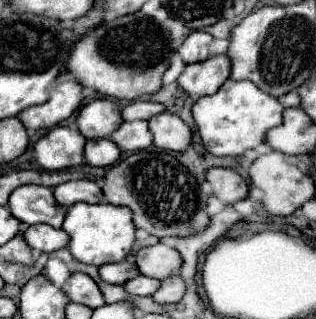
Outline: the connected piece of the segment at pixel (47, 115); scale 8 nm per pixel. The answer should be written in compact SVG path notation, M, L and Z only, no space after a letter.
M70 78L66 82L58 82L50 88L50 98L44 104L26 108L18 114L22 124L28 130L38 130L38 128L52 128L58 122L66 120L74 110L78 110L84 94L84 86Z

